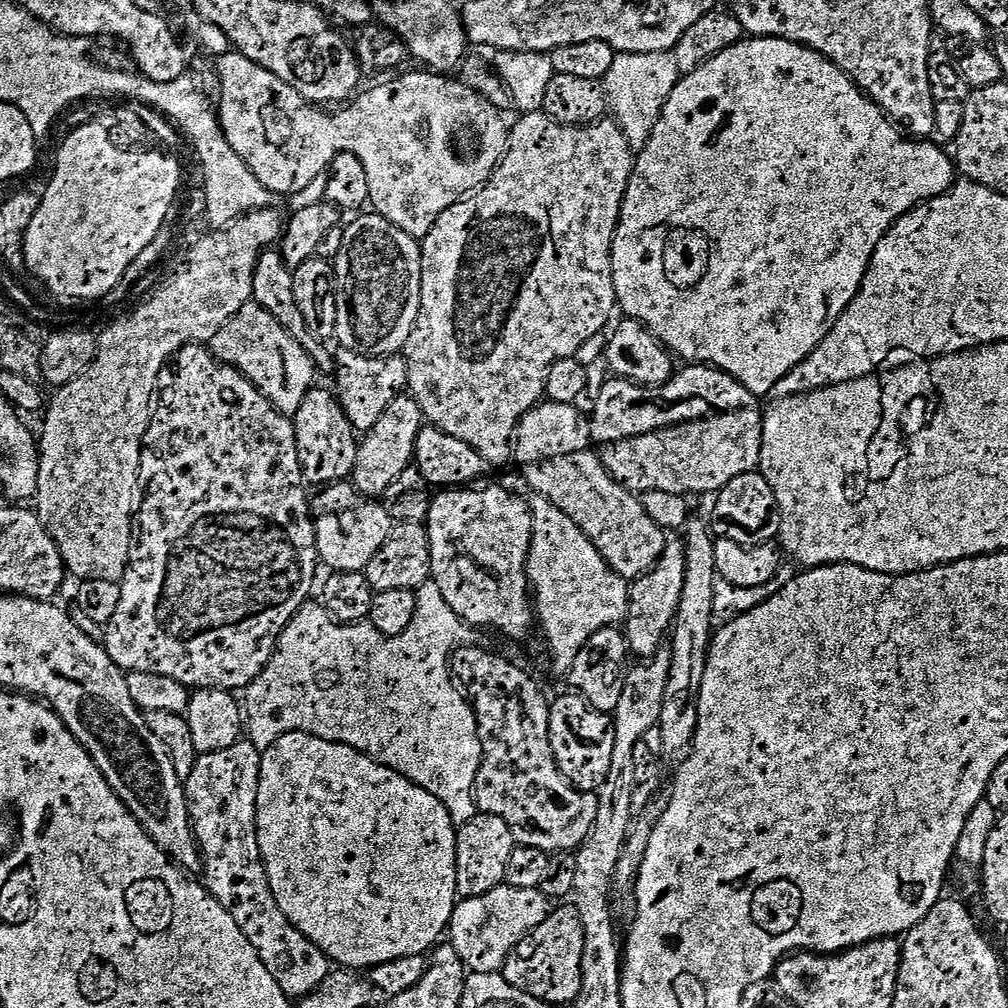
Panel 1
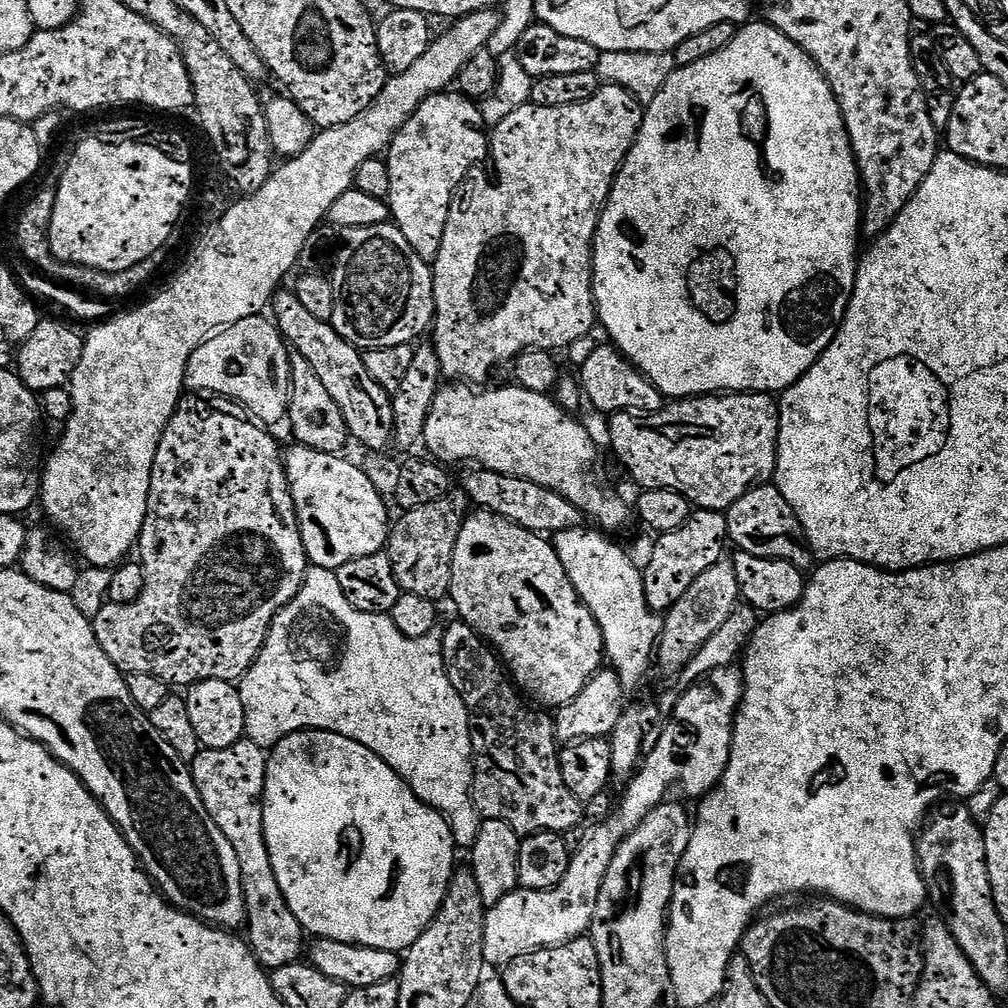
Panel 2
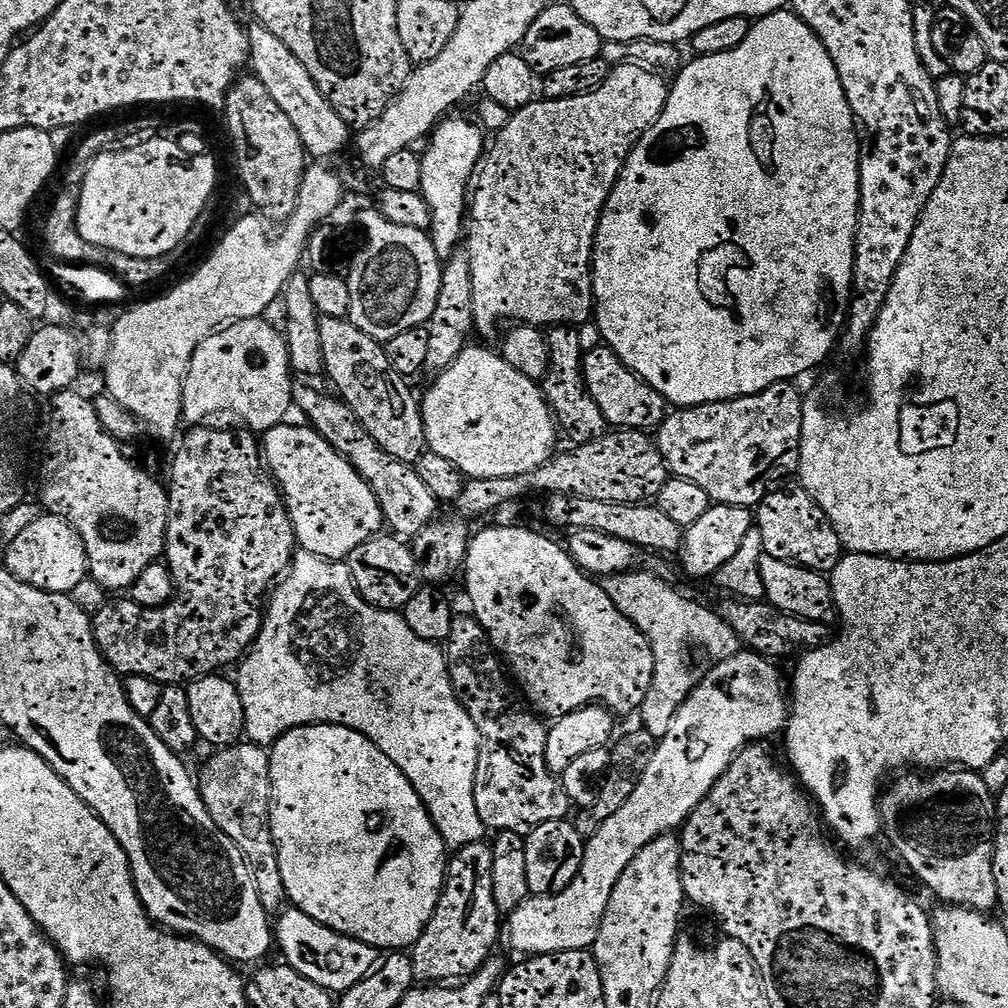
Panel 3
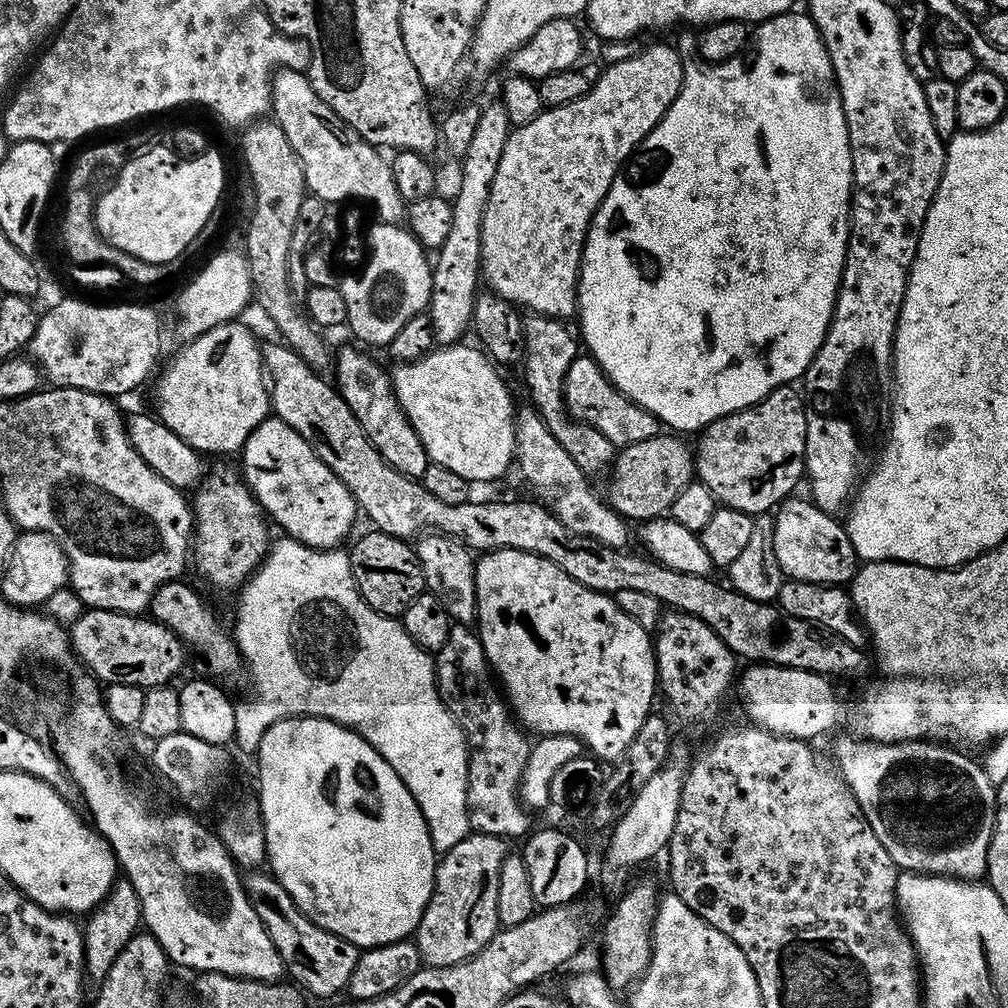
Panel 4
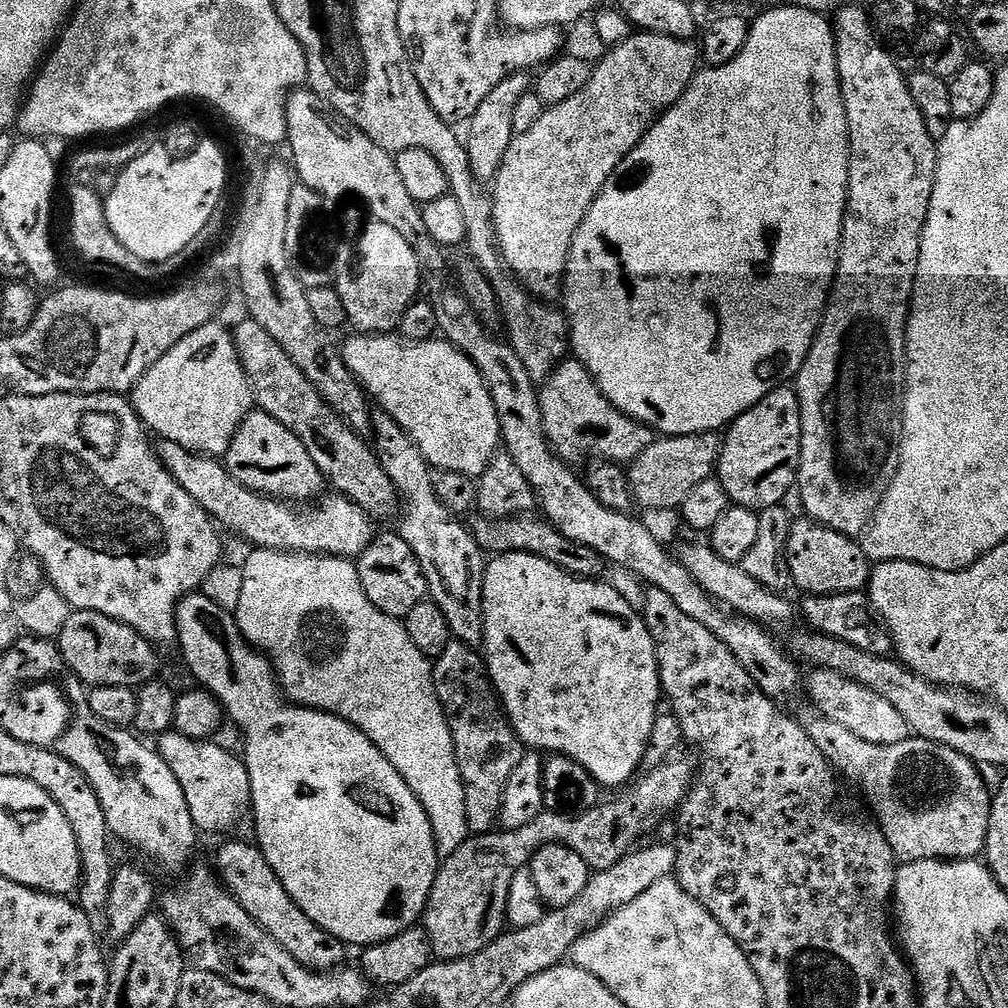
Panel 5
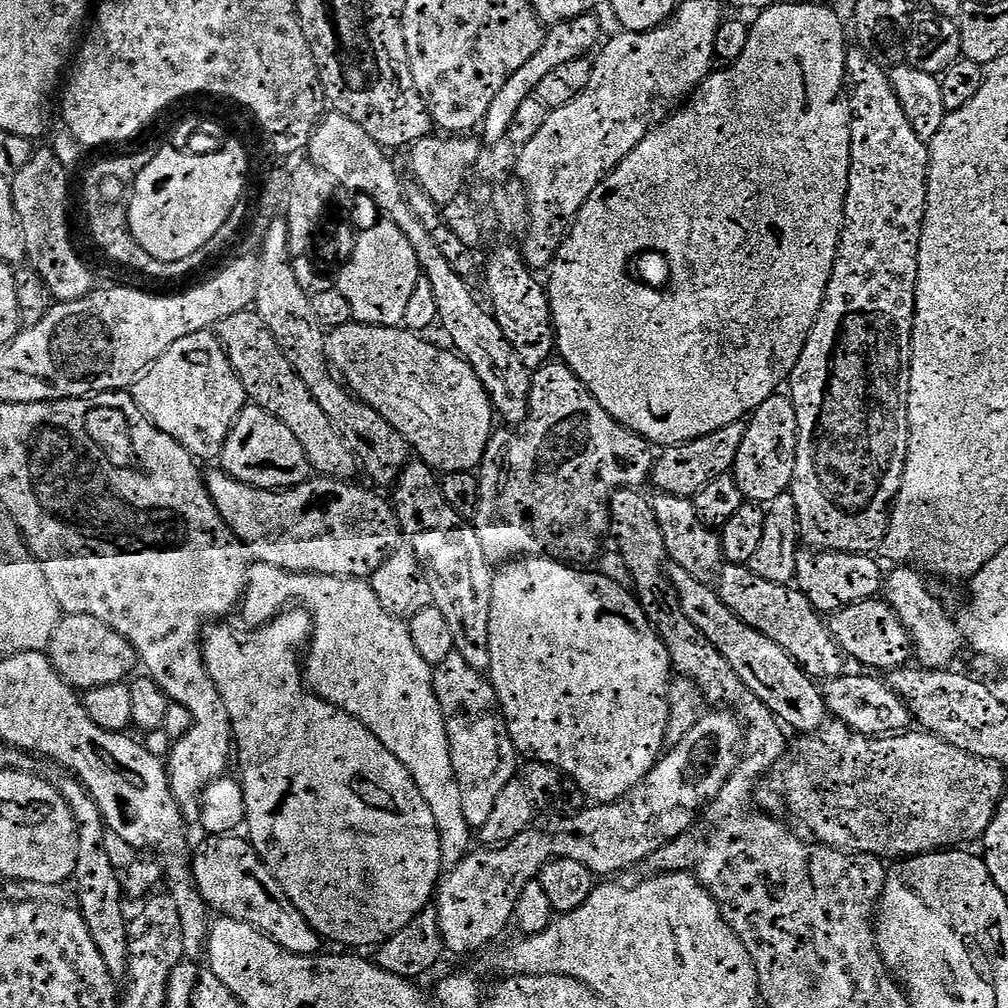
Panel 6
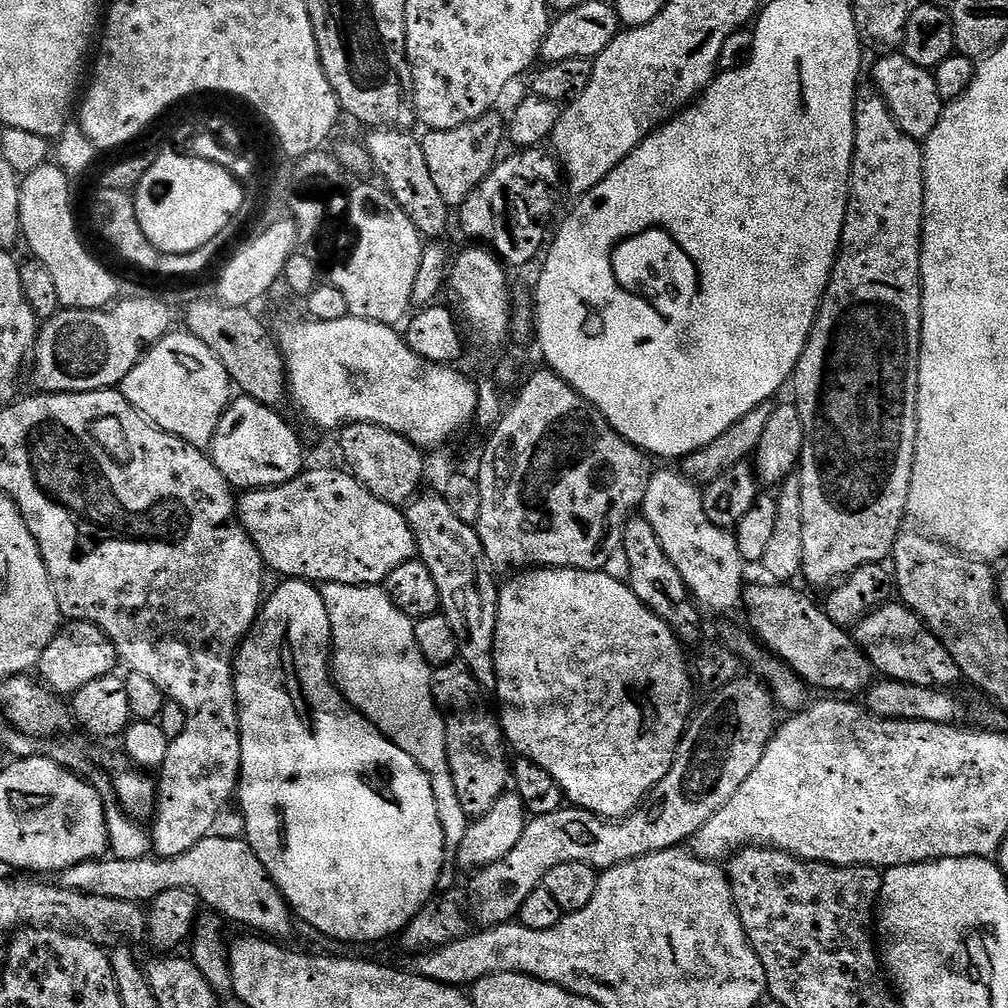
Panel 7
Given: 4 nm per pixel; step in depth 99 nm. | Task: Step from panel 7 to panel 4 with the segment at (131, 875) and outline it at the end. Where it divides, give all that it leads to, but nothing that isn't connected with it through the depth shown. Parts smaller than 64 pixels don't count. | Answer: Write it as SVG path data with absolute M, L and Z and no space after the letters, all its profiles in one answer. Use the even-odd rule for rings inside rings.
M249 871L243 877L243 882L248 901L254 906L258 918L262 918L262 926L266 934L270 934L287 975L293 976L291 979L309 997L343 993L350 982L350 974L354 974L354 966L358 966L361 949L319 928L309 916L304 915L304 911L296 905L294 898L290 898L290 894L276 881L276 877L267 871Z

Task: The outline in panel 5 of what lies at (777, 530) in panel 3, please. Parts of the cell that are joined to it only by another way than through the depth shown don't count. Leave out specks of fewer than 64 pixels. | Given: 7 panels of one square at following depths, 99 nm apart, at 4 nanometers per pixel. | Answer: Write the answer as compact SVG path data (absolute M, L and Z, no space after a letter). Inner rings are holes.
M797 519L788 539L788 565L792 584L810 596L833 596L847 592L864 592L872 576L873 565L863 547L853 537L830 530L816 520Z

